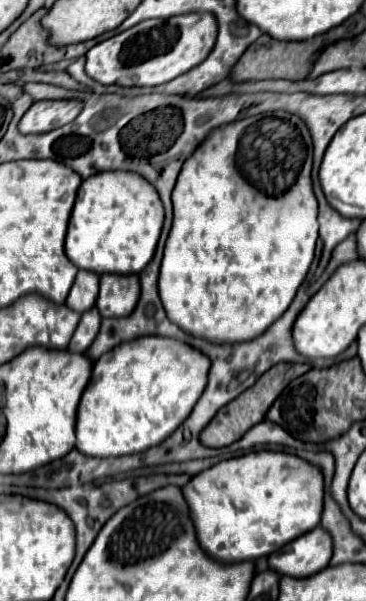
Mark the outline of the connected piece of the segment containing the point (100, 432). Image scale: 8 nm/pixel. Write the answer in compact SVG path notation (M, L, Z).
M137 337L127 345L117 345L95 361L93 377L81 397L77 411L77 449L89 457L121 457L147 451L159 445L177 429L199 401L211 361L199 349L173 337Z

